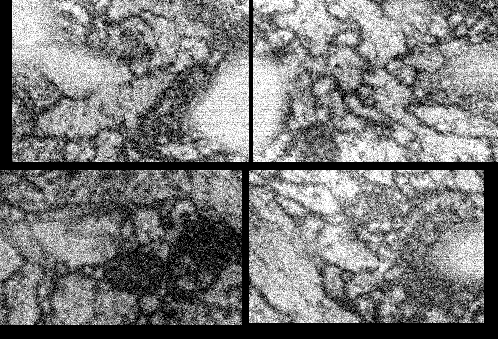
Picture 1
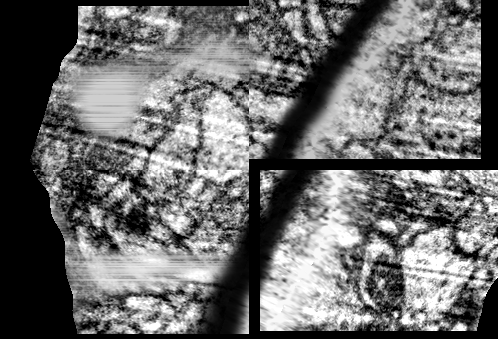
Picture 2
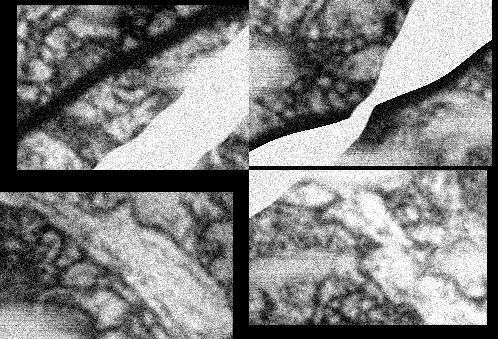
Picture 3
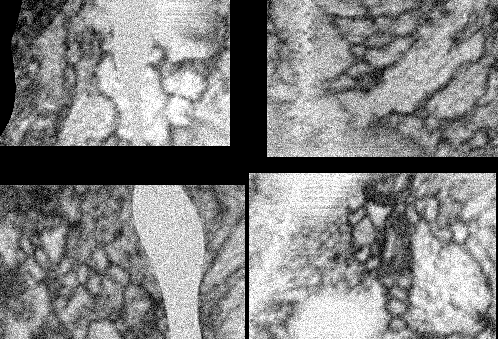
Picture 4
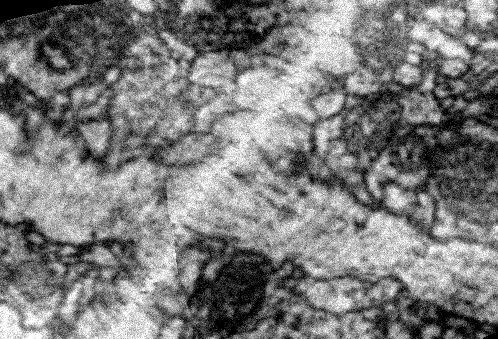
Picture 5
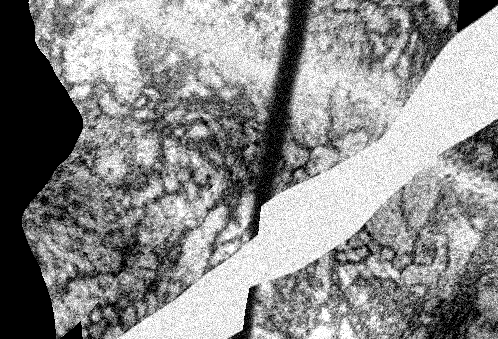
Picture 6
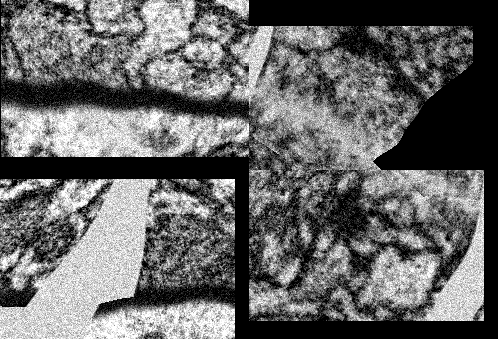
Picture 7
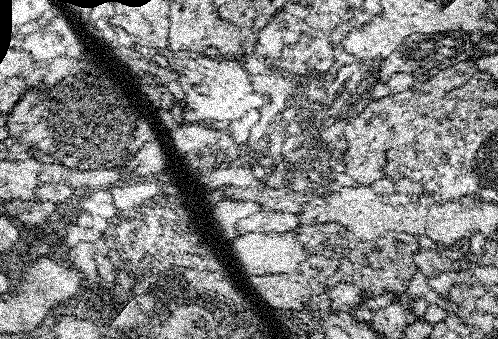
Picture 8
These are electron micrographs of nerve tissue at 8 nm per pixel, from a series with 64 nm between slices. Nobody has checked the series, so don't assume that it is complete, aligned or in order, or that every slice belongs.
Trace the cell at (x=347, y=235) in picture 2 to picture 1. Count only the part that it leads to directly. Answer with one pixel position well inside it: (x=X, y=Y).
(x=146, y=221)

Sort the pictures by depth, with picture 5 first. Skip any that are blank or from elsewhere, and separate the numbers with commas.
5, 7, 3, 1, 4, 6, 8, 2

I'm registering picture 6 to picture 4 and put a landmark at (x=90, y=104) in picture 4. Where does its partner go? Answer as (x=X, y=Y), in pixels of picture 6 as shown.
(x=418, y=209)

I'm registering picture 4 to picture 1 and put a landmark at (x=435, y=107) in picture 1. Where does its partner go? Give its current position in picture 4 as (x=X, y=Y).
(x=213, y=266)

